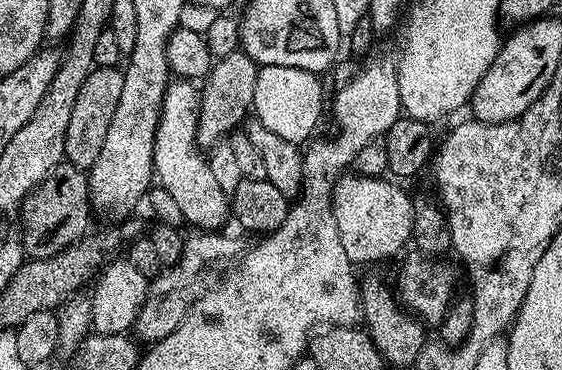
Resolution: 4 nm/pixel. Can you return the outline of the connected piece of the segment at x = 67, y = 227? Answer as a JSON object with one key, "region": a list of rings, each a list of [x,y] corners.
{"region":[[[63,163],[54,168],[52,179],[33,189],[20,210],[20,232],[23,250],[31,258],[54,257],[77,243],[91,228],[90,179],[75,165]]]}

